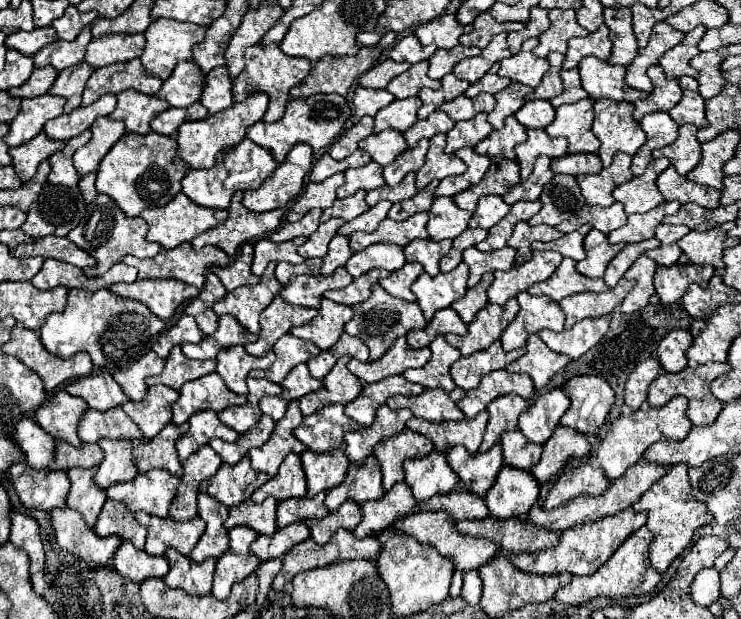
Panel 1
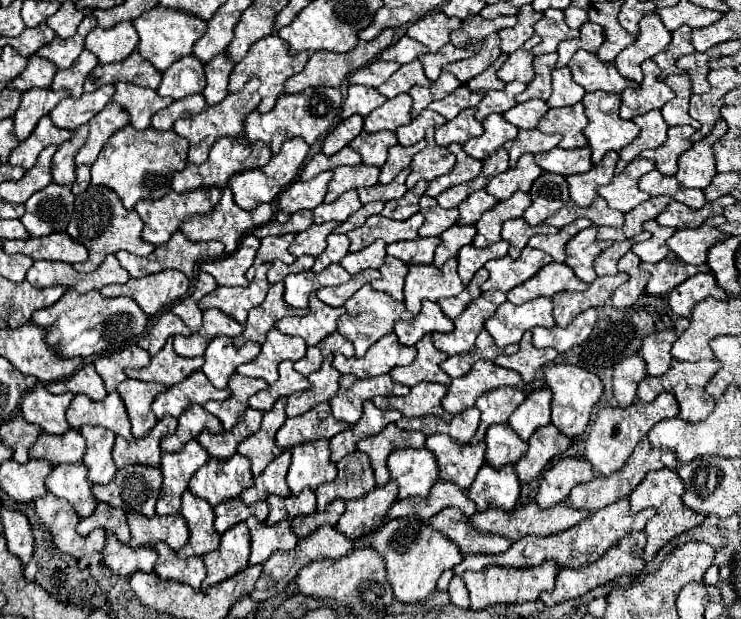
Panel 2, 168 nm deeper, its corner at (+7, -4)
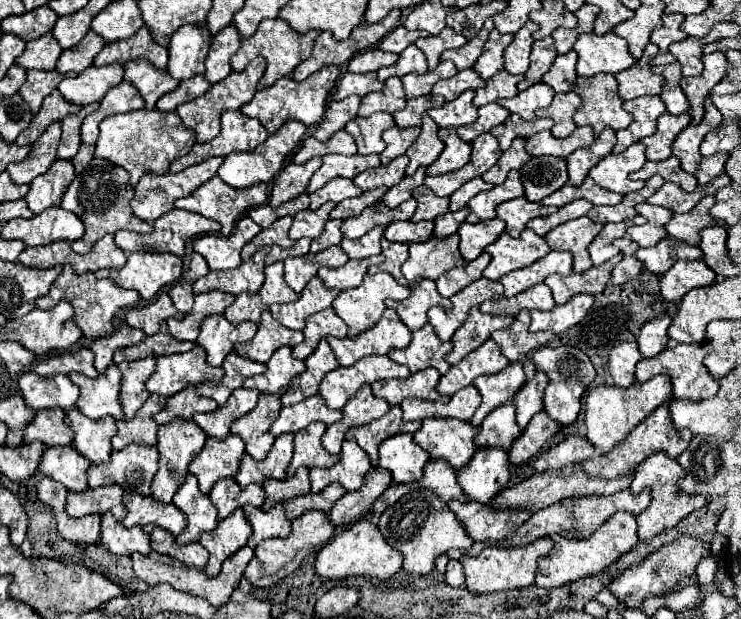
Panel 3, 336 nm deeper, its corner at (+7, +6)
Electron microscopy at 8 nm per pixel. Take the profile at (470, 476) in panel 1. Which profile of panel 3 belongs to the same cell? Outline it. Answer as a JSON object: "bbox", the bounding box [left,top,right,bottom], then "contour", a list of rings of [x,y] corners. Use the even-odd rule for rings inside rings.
{"bbox":[413,418,479,470],"contour":[[[425,418],[421,430],[413,434],[415,442],[435,460],[445,460],[453,470],[467,466],[477,450],[475,436],[479,428],[461,420]]]}

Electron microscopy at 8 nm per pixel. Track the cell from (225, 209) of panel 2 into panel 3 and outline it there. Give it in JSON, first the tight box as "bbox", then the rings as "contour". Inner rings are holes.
{"bbox":[175,176,267,236],"contour":[[[219,176],[199,186],[191,196],[177,200],[175,208],[197,212],[205,218],[217,220],[223,226],[223,236],[229,236],[237,220],[247,212],[247,208],[267,204],[267,186],[257,184],[253,188],[237,190],[225,184]]]}

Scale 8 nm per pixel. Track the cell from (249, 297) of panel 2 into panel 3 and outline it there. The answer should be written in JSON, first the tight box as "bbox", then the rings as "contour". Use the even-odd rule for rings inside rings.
{"bbox":[193,248,269,296],"contour":[[[269,248],[257,250],[249,262],[243,262],[237,270],[223,270],[223,272],[209,272],[205,278],[199,278],[193,284],[195,294],[221,290],[233,296],[239,296],[241,292],[257,294],[257,290],[263,286],[263,268],[265,268],[265,256],[269,254]]]}

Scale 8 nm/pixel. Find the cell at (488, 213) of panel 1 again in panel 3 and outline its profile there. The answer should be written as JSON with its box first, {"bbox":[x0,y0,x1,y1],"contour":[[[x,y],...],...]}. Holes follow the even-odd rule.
{"bbox":[449,178,493,212],"contour":[[[473,178],[473,180],[469,180],[469,182],[465,182],[457,192],[453,192],[451,194],[451,206],[449,206],[449,210],[453,212],[457,212],[457,210],[461,210],[461,208],[465,208],[467,206],[467,202],[473,198],[473,196],[477,196],[479,192],[485,192],[485,190],[491,190],[493,186],[491,184],[487,184],[487,182],[483,182],[481,178]]]}

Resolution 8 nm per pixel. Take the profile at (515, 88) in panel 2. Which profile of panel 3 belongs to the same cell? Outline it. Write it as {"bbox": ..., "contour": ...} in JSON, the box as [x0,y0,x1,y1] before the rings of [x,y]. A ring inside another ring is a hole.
{"bbox":[475,70,521,106],"contour":[[[507,70],[497,72],[497,76],[487,80],[485,88],[479,88],[475,94],[475,106],[485,106],[491,102],[497,102],[501,98],[513,98],[517,96],[517,82],[521,80],[521,76],[513,76]]]}

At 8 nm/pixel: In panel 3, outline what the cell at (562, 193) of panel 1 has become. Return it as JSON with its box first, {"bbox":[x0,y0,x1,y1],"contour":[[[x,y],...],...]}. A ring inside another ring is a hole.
{"bbox":[519,156,567,202],"contour":[[[555,156],[531,158],[519,174],[525,186],[525,198],[529,202],[541,202],[545,196],[567,184],[565,160]]]}

